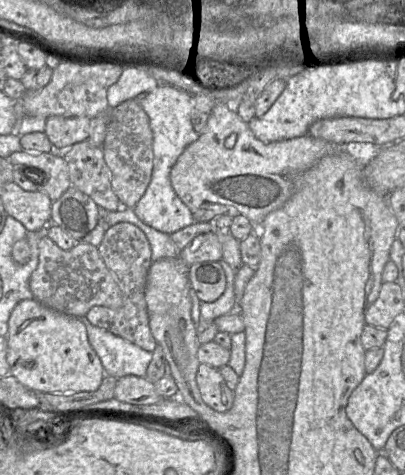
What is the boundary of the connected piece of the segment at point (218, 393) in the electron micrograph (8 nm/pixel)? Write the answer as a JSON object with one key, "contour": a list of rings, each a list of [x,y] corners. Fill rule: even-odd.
{"contour":[[[200,363],[196,383],[207,406],[221,413],[226,413],[232,408],[234,391],[228,387],[219,369]]]}

